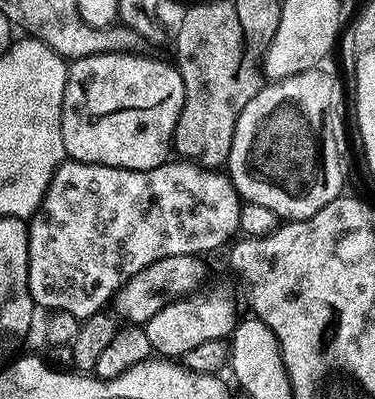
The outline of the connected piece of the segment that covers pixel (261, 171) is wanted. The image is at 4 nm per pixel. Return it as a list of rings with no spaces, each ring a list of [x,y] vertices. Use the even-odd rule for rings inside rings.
[[[314,67],[290,77],[288,81],[263,87],[243,107],[239,123],[235,123],[233,146],[227,162],[227,176],[232,181],[242,202],[259,203],[275,211],[278,219],[302,221],[315,211],[327,207],[336,197],[342,196],[345,173],[341,170],[341,149],[337,146],[337,133],[333,129],[346,128],[345,96],[341,81]]]

